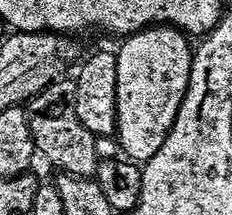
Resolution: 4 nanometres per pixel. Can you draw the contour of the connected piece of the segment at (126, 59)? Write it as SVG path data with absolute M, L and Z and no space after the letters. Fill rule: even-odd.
M154 25L129 33L123 38L120 49L115 50L117 61L117 121L115 140L120 140L119 152L129 161L143 163L149 161L162 147L174 119L178 115L178 107L182 103L182 95L186 91L186 83L190 73L193 46L188 45L189 38L179 29L170 25Z

